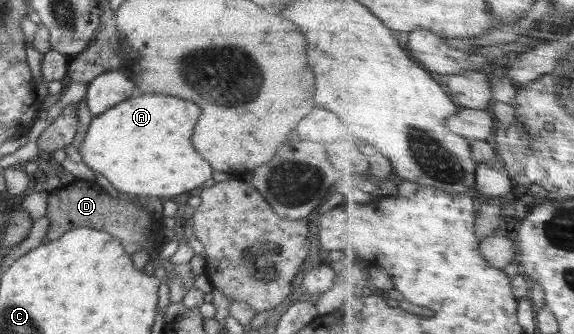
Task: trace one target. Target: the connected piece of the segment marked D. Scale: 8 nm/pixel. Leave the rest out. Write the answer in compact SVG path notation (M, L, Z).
M69 178L69 182L62 184L62 187L54 189L54 191L48 192L49 199L47 205L46 216L50 220L50 225L48 227L46 238L51 242L58 239L64 232L70 231L77 227L91 227L100 231L105 231L112 236L120 240L120 244L126 253L130 256L133 255L135 251L158 251L164 245L164 235L162 235L162 230L165 228L162 224L160 218L154 217L150 211L146 211L143 206L134 207L130 203L118 203L116 199L112 199L110 195L106 195L102 191L102 187L98 187L94 181L84 181L79 178Z

